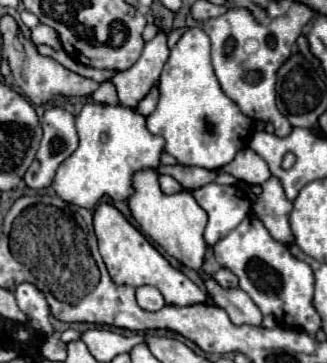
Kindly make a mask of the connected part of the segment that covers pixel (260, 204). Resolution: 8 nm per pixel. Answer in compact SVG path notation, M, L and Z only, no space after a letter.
M271 176L267 182L263 182L261 196L251 196L251 204L253 214L265 224L265 228L277 242L281 244L293 242L293 234L289 228L289 214L293 204L287 200L279 178Z

